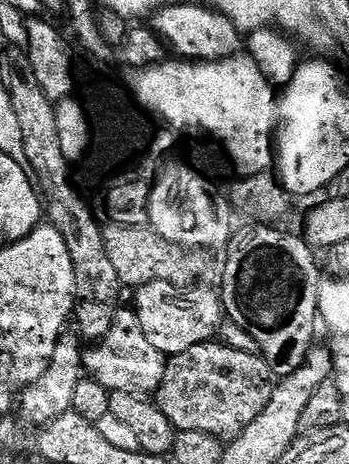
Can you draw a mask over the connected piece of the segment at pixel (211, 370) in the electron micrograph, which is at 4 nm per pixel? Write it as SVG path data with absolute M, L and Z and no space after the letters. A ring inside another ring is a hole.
M212 340L197 344L197 348L189 348L189 352L172 354L167 358L165 376L153 401L163 409L176 431L205 432L220 440L230 440L243 434L245 428L265 412L265 404L269 404L276 385L269 364L262 356L229 348L221 340Z

